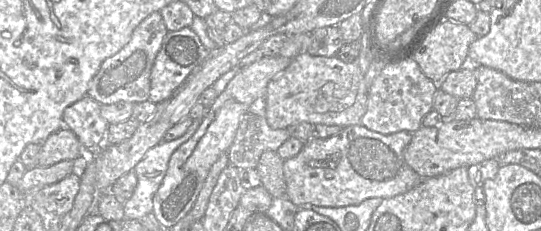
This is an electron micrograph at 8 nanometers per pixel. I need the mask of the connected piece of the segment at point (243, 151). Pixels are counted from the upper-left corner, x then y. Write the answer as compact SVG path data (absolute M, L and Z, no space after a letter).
M257 98L241 117L232 145L229 163L238 169L255 169L265 151L277 151L289 138L287 129L273 129L266 120L266 100Z

